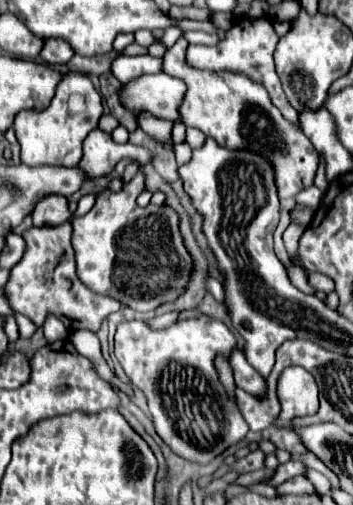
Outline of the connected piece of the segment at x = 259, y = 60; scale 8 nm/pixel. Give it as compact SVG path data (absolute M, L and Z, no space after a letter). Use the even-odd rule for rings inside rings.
M238 16L234 20L234 26L226 32L226 36L216 46L188 46L188 62L190 62L190 66L202 70L234 70L234 72L242 72L242 74L254 78L256 82L266 86L272 102L282 112L282 116L300 128L299 113L289 102L286 102L278 74L274 70L272 54L276 50L278 40L280 40L280 36L276 34L276 30L272 26L272 18L268 18L268 16L260 16L260 18Z

